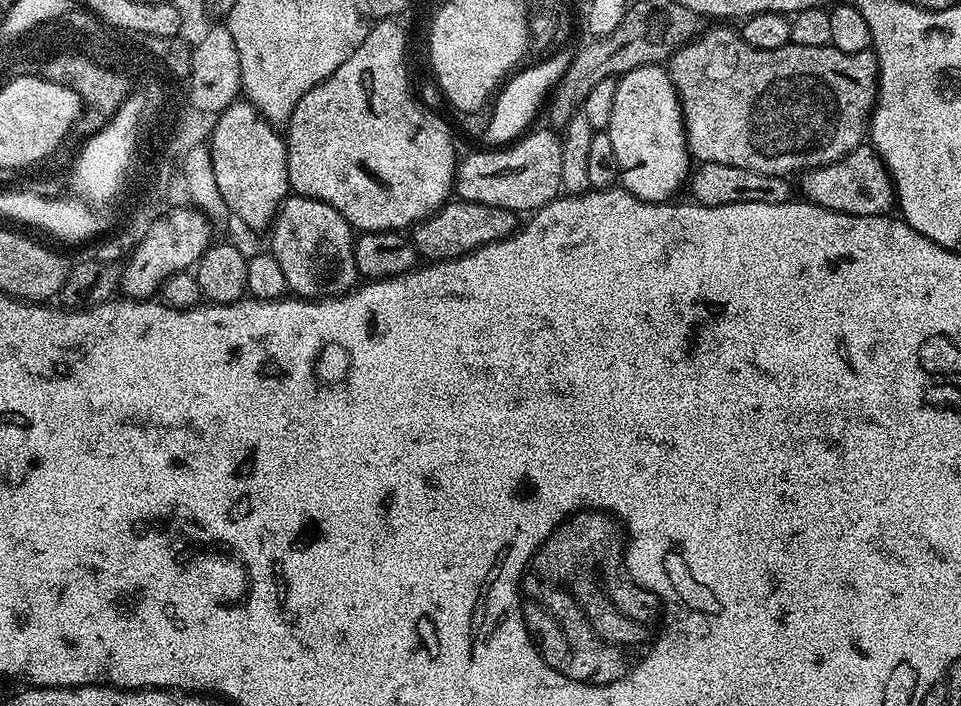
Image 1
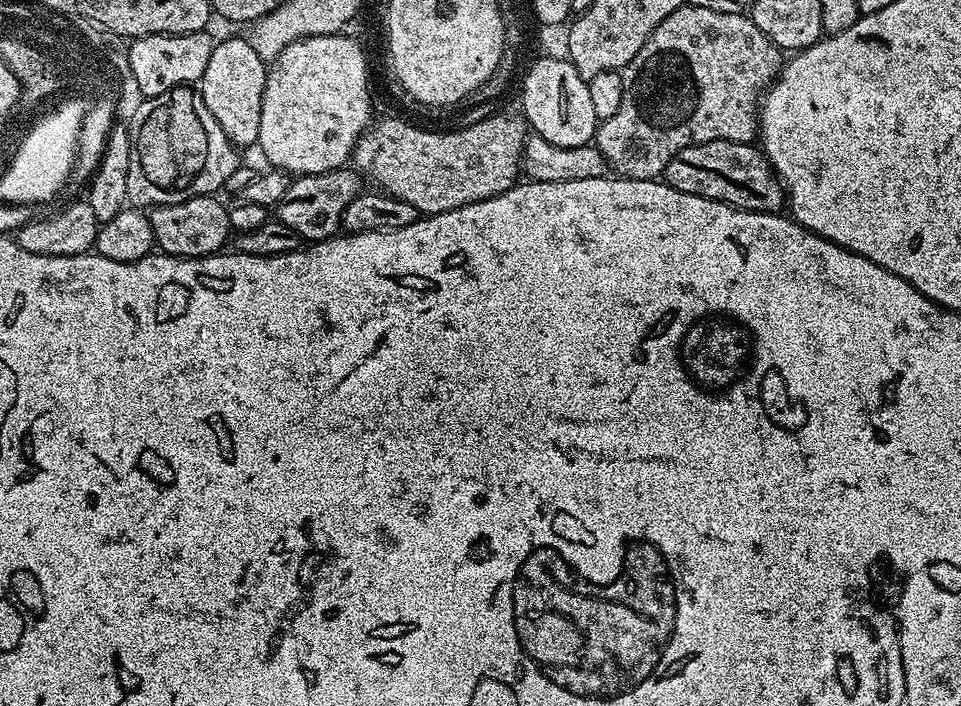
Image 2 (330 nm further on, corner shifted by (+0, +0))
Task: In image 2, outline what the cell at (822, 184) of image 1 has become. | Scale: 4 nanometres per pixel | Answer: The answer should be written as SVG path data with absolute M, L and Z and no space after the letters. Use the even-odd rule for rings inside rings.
M715 140L690 146L670 158L663 170L662 180L674 190L682 190L682 194L710 198L729 204L731 208L745 208L748 212L779 213L786 204L786 193L780 177L755 143Z

